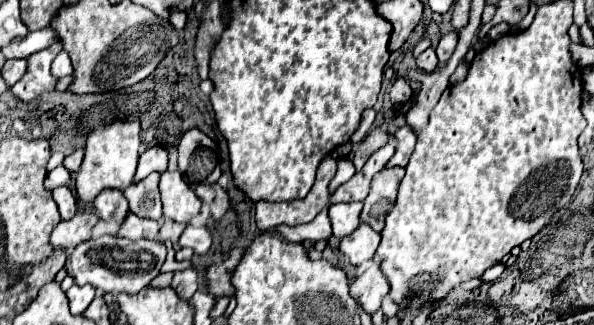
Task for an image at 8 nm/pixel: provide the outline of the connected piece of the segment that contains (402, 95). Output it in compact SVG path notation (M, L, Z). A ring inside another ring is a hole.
M397 78L397 80L393 82L393 86L391 86L391 92L389 92L389 96L391 96L391 100L393 100L395 104L405 104L405 102L409 102L411 94L413 94L413 90L411 90L411 86L409 86L409 82L407 82L405 78Z

